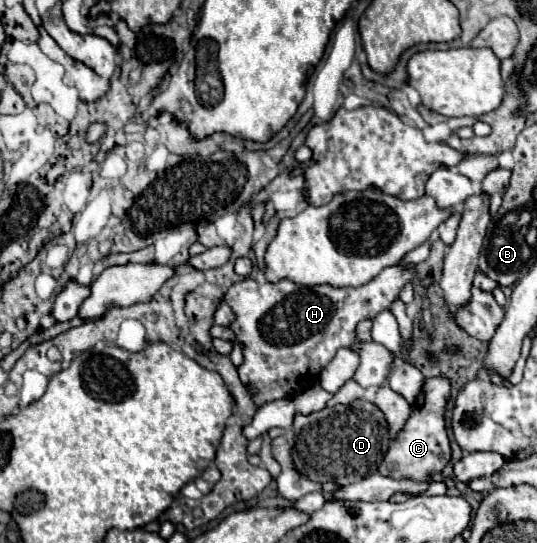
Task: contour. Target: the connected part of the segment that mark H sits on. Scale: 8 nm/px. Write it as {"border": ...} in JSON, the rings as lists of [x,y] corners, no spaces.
{"border":[[[389,266],[359,288],[333,288],[327,284],[309,288],[289,280],[259,284],[253,278],[235,282],[227,290],[225,302],[235,314],[229,328],[243,344],[245,360],[237,372],[247,388],[257,390],[257,394],[251,394],[253,402],[263,406],[277,398],[295,396],[315,384],[319,372],[333,360],[335,352],[343,346],[353,346],[355,326],[363,318],[375,318],[379,312],[387,310],[413,274],[415,270],[411,266]]]}

